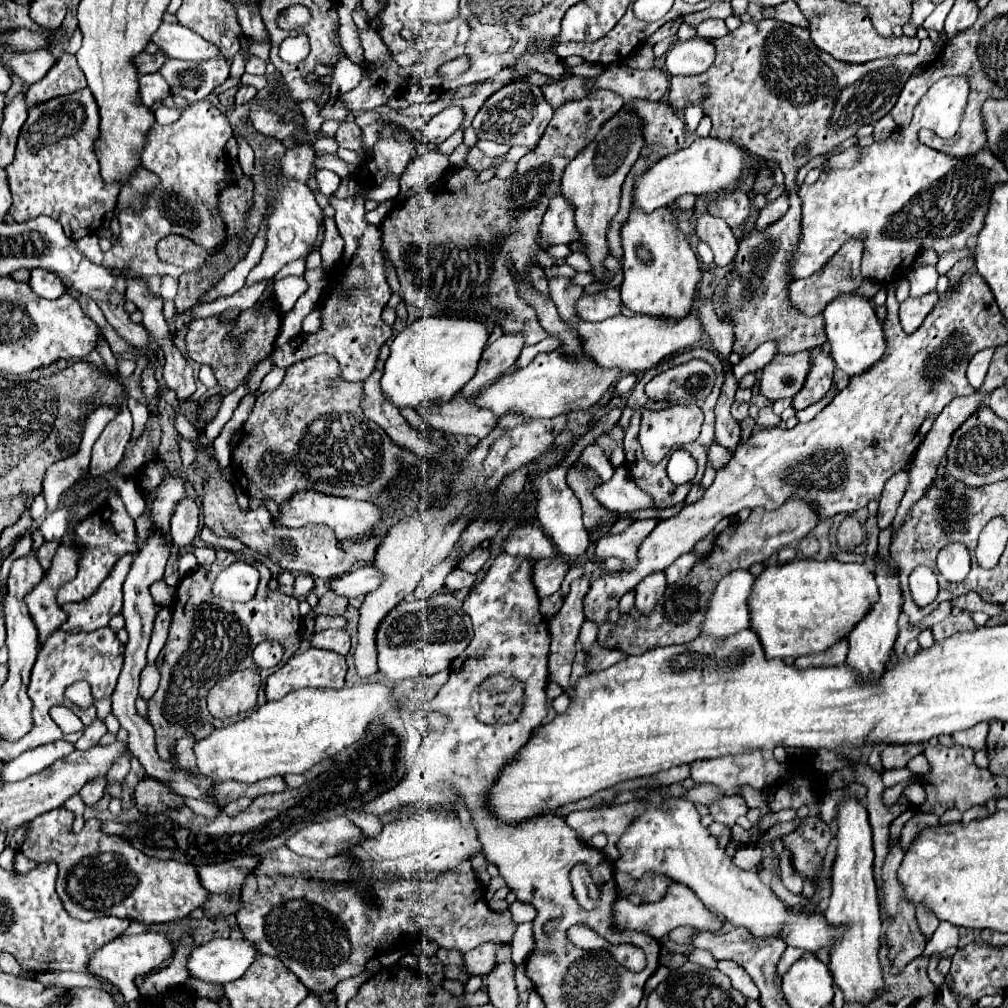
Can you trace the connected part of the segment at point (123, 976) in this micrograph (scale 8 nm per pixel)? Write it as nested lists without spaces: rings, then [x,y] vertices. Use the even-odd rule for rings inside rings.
[[[150,930],[150,932],[142,932],[136,936],[120,936],[108,944],[104,944],[102,948],[98,948],[98,952],[94,952],[94,956],[90,956],[88,960],[88,974],[100,976],[112,984],[116,984],[122,994],[124,1000],[134,1000],[140,994],[134,992],[134,978],[136,976],[144,976],[148,972],[152,972],[154,968],[158,968],[172,952],[172,944],[166,936],[166,932],[160,930]]]

